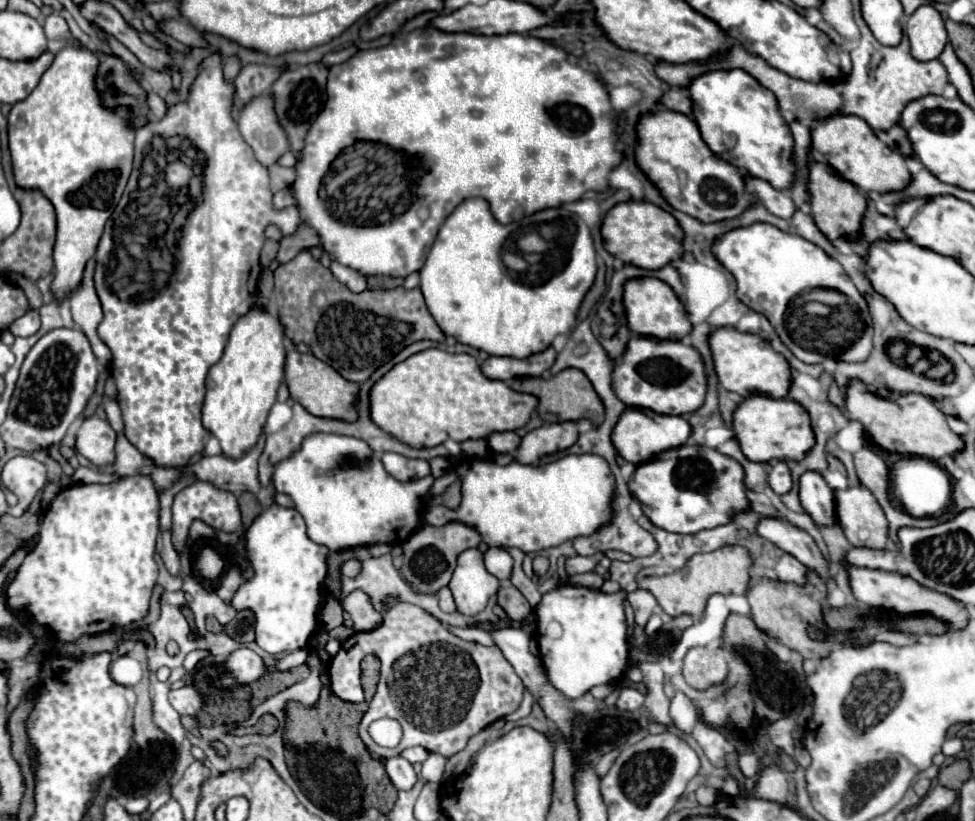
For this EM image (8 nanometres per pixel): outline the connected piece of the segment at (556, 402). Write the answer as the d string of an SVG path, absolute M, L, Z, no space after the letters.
M564 369L552 379L542 379L542 377L520 377L520 379L510 379L508 385L516 391L522 393L532 393L540 399L538 411L540 417L548 423L560 423L560 421L580 421L582 417L592 419L592 423L600 425L604 421L604 403L596 395L590 379L580 371L580 369Z

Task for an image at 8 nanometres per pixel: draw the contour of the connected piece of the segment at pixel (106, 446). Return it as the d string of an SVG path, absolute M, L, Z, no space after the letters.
M92 415L80 423L76 433L76 451L90 459L96 467L110 465L114 461L114 443L116 433L106 419Z

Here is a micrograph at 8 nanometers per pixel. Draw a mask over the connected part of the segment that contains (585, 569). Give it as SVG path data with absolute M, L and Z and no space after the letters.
M576 555L576 557L566 559L566 571L568 571L568 575L590 573L590 571L594 571L594 567L596 567L596 559L594 559L594 557L582 557L582 555Z

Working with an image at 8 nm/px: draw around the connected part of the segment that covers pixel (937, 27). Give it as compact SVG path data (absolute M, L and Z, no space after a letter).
M934 5L918 7L910 15L906 23L906 35L910 39L912 55L918 61L936 59L944 51L944 45L948 43L944 19Z

